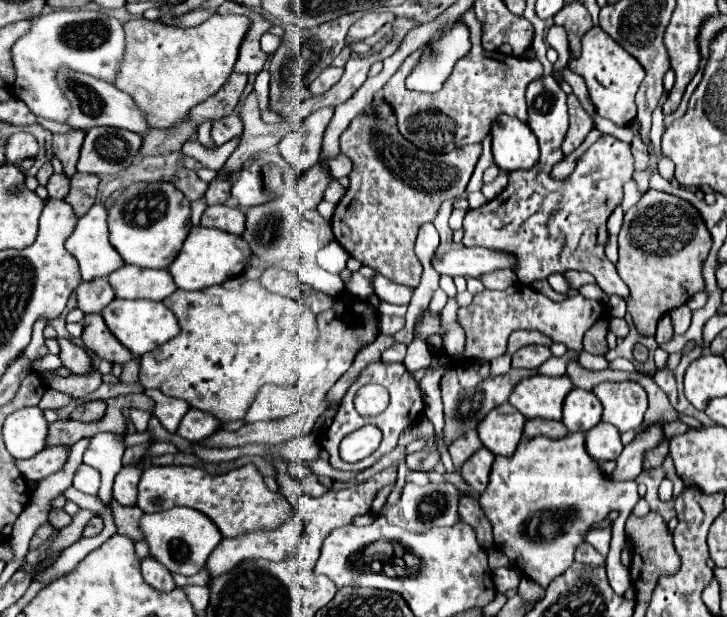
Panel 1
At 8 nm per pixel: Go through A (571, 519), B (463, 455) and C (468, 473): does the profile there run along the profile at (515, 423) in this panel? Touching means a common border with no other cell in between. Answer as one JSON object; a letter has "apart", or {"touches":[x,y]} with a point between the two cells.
{"A":{"touches":[514,450]},"B":{"touches":[479,437]},"C":{"touches":[489,450]}}

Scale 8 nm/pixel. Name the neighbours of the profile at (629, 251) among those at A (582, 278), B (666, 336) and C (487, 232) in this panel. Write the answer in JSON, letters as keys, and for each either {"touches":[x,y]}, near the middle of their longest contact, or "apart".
{"A":"apart","B":{"touches":[657,323]},"C":{"touches":[623,281]}}

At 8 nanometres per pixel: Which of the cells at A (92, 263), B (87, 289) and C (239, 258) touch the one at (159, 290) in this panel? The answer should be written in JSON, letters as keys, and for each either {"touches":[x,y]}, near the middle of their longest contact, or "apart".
{"A":{"touches":[115,269]},"B":{"touches":[112,287]},"C":{"touches":[172,278]}}

